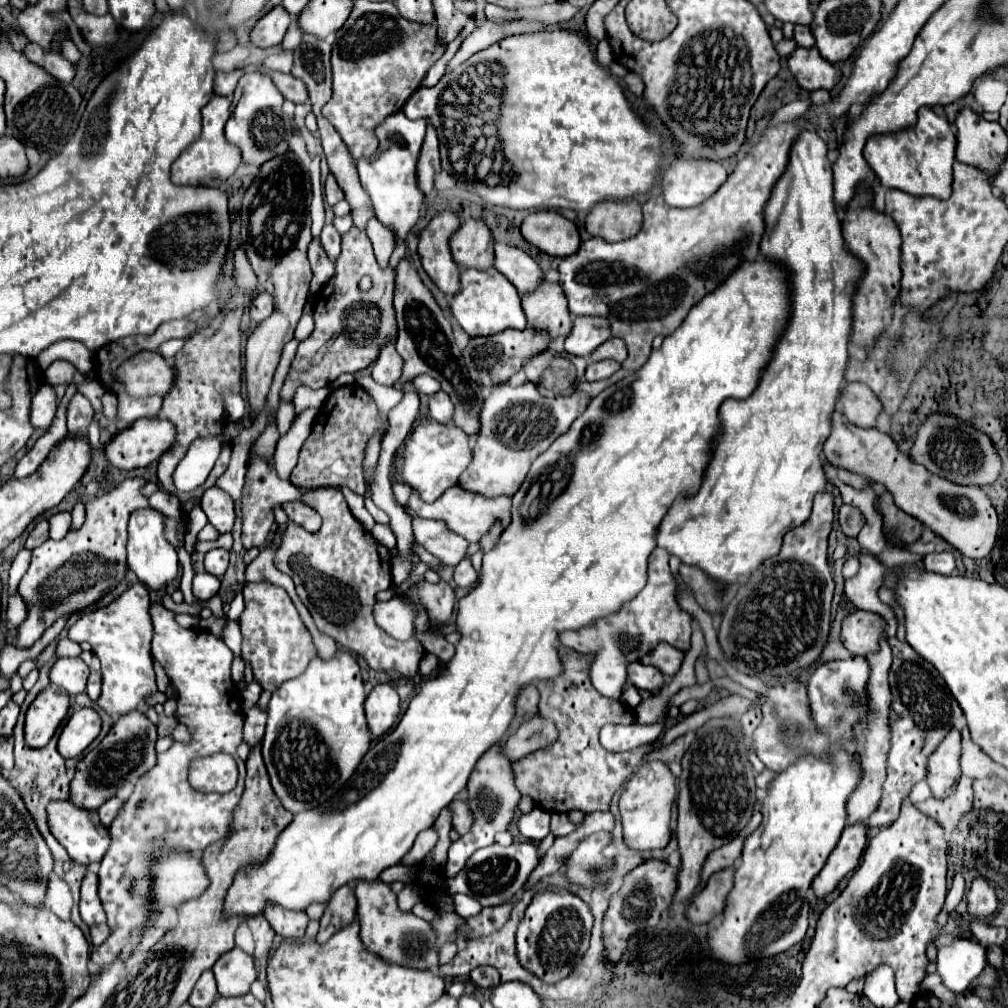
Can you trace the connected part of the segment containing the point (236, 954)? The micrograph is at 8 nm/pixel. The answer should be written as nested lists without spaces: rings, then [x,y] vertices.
[[[234,947],[228,953],[224,953],[214,963],[212,971],[218,983],[218,993],[222,997],[238,997],[248,993],[250,983],[256,979],[254,959],[240,947]]]

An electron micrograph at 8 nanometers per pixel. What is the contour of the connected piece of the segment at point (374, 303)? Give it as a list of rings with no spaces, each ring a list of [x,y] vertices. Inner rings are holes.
[[[352,227],[346,235],[342,235],[342,251],[336,261],[336,275],[316,293],[314,331],[298,345],[298,353],[280,391],[280,399],[292,403],[300,385],[306,385],[310,389],[322,389],[336,381],[336,377],[342,373],[356,373],[372,365],[378,359],[380,349],[396,339],[392,297],[392,269],[384,271],[378,267],[370,239],[364,235],[364,231]],[[364,275],[372,277],[372,289],[368,293],[362,293],[358,289],[358,281]]]

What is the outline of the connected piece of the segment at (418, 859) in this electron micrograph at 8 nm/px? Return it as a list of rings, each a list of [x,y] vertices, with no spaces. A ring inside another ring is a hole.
[[[430,827],[426,831],[422,831],[416,841],[414,841],[414,847],[404,855],[402,863],[404,865],[416,865],[416,863],[422,863],[422,859],[432,851],[432,847],[436,845],[438,841],[438,835],[436,835],[436,829]]]

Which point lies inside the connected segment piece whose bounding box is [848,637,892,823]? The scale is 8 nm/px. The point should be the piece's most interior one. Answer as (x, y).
(871, 747)

